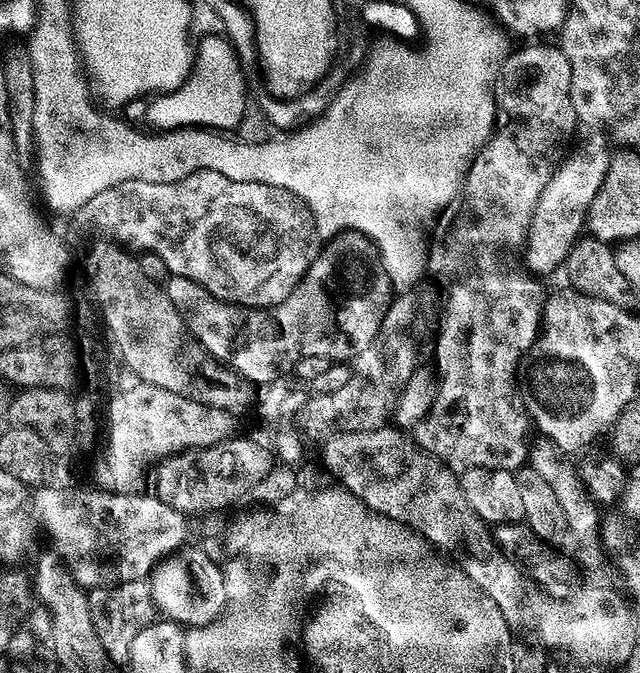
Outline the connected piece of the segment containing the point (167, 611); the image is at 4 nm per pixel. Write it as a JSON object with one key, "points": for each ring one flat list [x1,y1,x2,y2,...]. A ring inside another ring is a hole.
{"points":[[185,546,161,560,146,580,153,609,174,624,200,628,224,609,224,574,221,565,203,547]]}

